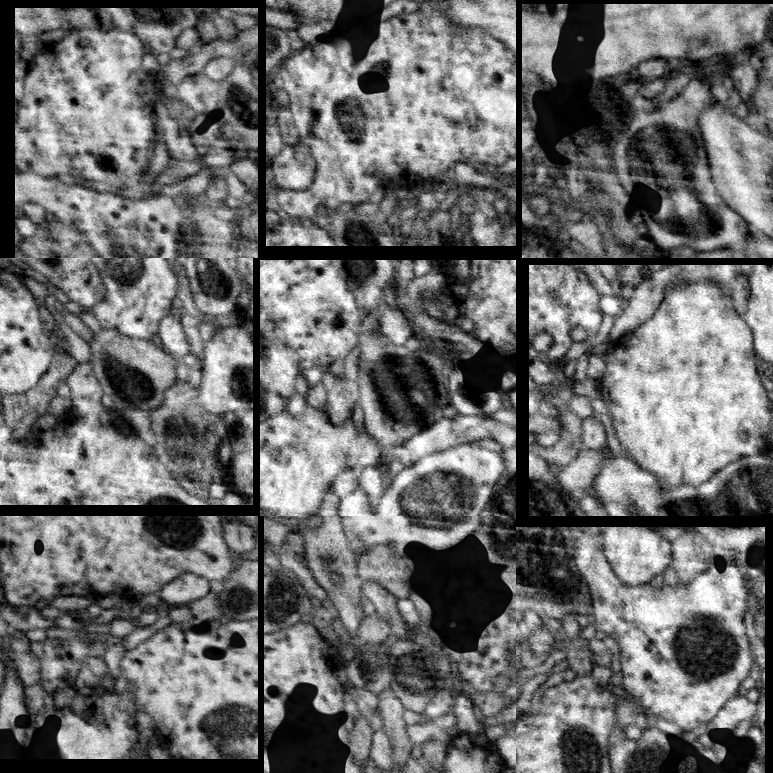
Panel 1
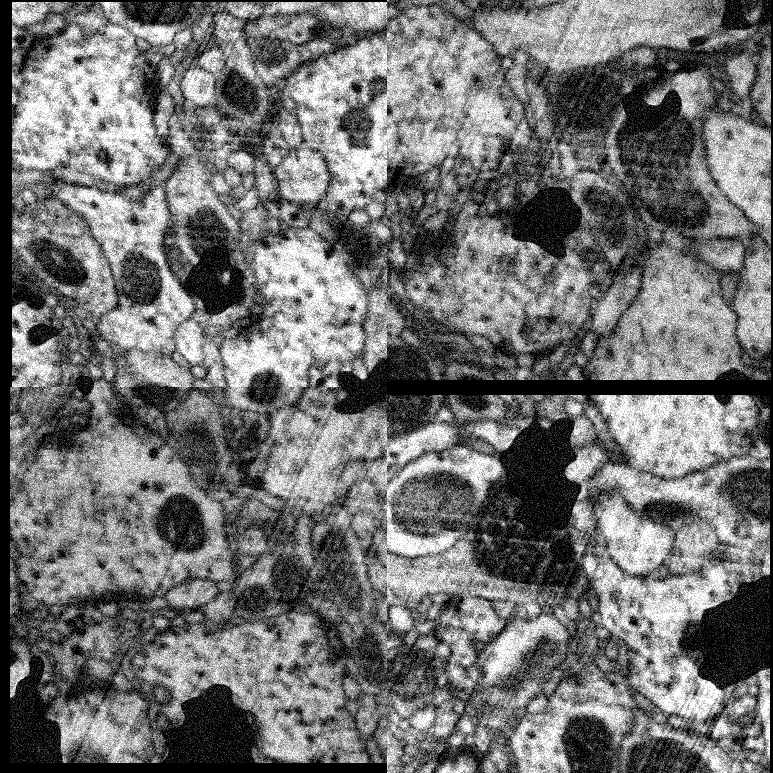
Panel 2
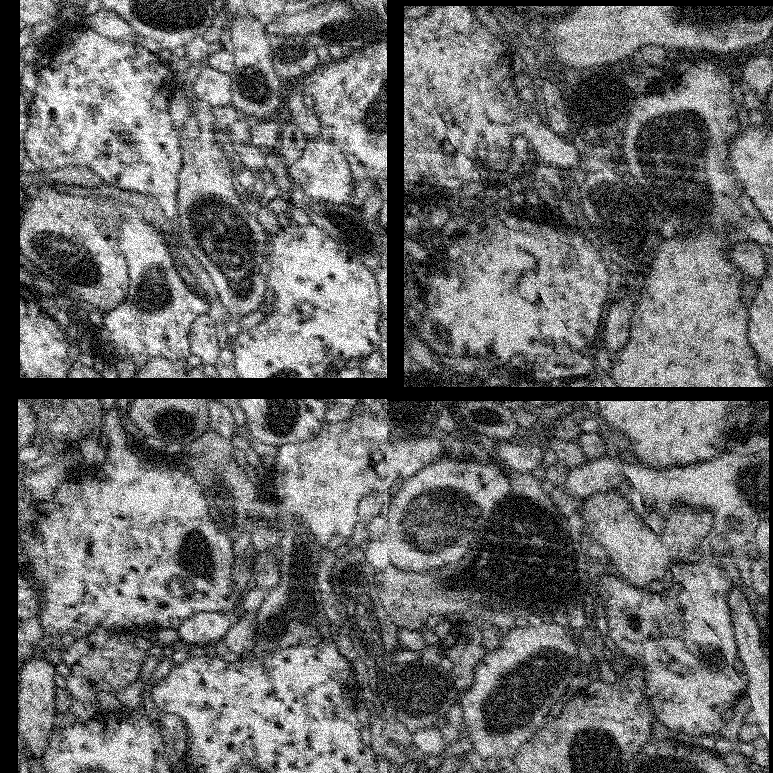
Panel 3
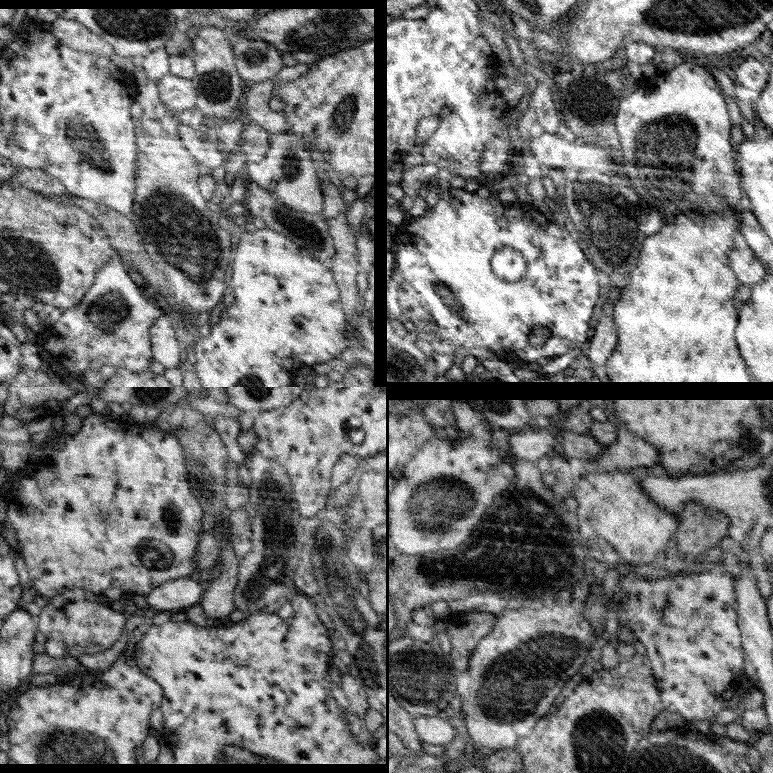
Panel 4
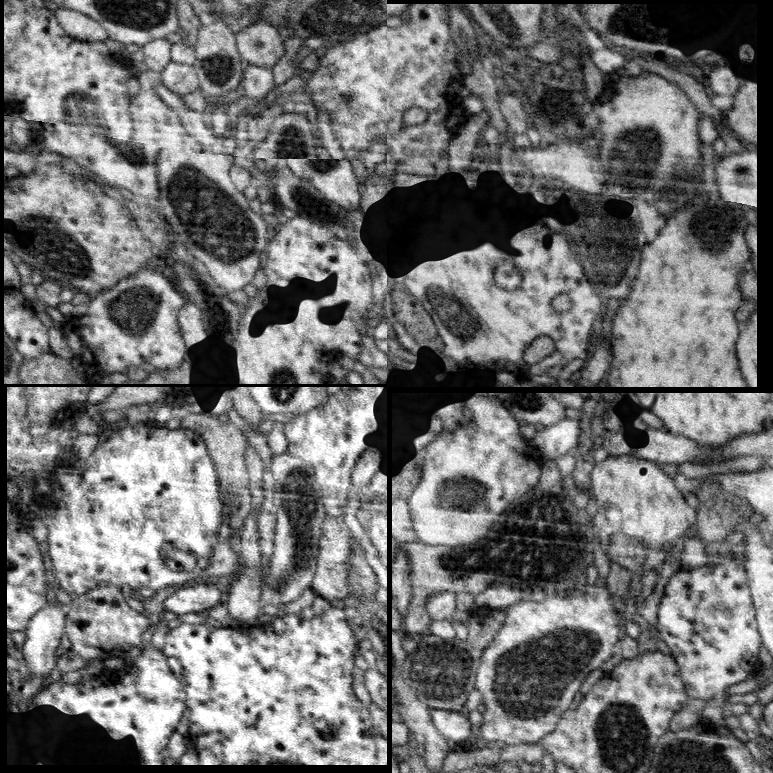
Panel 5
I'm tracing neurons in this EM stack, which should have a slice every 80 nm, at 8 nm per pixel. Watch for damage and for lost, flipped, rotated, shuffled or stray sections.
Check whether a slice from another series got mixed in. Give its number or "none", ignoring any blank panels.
none

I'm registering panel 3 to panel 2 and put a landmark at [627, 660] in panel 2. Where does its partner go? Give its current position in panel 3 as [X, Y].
[632, 677]

